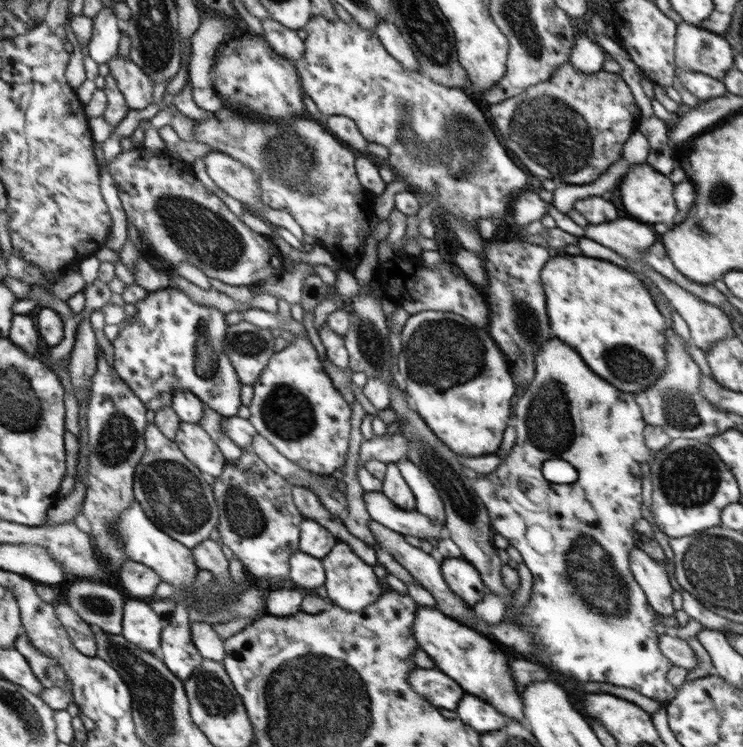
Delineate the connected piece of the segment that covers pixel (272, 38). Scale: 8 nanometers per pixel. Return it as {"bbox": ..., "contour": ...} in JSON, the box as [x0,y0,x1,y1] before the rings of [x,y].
{"bbox":[261,17,304,62],"contour":[[[272,17],[261,20],[263,37],[266,42],[286,59],[296,62],[304,54],[304,37],[302,33],[286,28]]]}

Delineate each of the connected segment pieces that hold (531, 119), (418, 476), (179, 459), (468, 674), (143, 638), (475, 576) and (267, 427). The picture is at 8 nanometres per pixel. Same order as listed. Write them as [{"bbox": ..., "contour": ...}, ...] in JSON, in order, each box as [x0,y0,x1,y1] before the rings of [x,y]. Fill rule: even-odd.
[{"bbox":[490,62,642,186],"contour":[[[571,62],[559,66],[548,80],[525,88],[525,91],[521,92],[518,96],[503,100],[500,104],[490,105],[490,116],[492,116],[491,122],[494,126],[494,131],[498,133],[503,145],[508,150],[512,150],[512,152],[520,158],[530,173],[533,175],[536,174],[536,177],[541,180],[550,179],[557,183],[572,184],[576,186],[592,184],[602,172],[606,172],[606,168],[610,168],[610,165],[614,164],[621,158],[623,146],[630,138],[630,135],[638,130],[637,126],[642,118],[641,110],[636,102],[636,98],[621,74],[606,72],[604,69],[599,70],[598,72],[593,72],[592,74],[584,74],[576,68],[573,68]]]},{"bbox":[395,459,445,527],"contour":[[[408,459],[400,460],[395,463],[400,469],[401,475],[405,478],[407,485],[415,496],[415,510],[421,512],[424,516],[439,522],[442,527],[445,526],[445,508],[443,500],[427,473],[422,472],[418,466],[414,465]]]},{"bbox":[134,423,220,549],"contour":[[[149,423],[146,428],[146,454],[135,472],[134,479],[135,500],[140,503],[146,516],[165,533],[187,545],[188,548],[193,549],[203,540],[210,538],[212,529],[218,527],[220,506],[213,495],[213,486],[209,477],[189,462],[175,441],[164,436],[154,423]]]},{"bbox":[412,607,525,723],"contour":[[[418,607],[412,632],[419,644],[418,648],[432,658],[435,667],[452,678],[465,694],[486,700],[507,719],[525,723],[524,707],[520,697],[522,688],[514,683],[508,666],[508,654],[497,648],[493,640],[488,639],[483,633],[446,616],[435,607]]]},{"bbox":[121,598,164,658],"contour":[[[138,598],[123,602],[121,627],[121,635],[127,637],[128,641],[144,652],[162,658],[160,632],[163,632],[164,624],[148,604],[138,602]]]},{"bbox":[441,556,488,607],"contour":[[[462,556],[444,558],[441,563],[441,573],[451,591],[471,607],[480,602],[488,592],[476,567]]]},{"bbox":[248,335,351,476],"contour":[[[295,335],[295,340],[279,352],[275,352],[253,384],[253,399],[248,405],[249,421],[268,442],[271,442],[278,453],[290,460],[294,465],[320,475],[332,476],[335,470],[341,469],[346,463],[348,442],[350,442],[351,407],[340,392],[332,385],[323,362],[310,339]]]}]

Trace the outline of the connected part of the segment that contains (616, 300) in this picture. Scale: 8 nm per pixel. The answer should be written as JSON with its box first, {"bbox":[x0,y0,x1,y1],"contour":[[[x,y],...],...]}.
{"bbox":[540,252,668,394],"contour":[[[560,252],[560,256],[550,257],[544,263],[540,278],[542,278],[550,326],[554,334],[562,342],[572,346],[588,364],[588,368],[592,368],[598,376],[608,380],[618,390],[636,394],[652,386],[658,377],[663,375],[668,366],[665,357],[667,345],[665,330],[668,327],[647,288],[642,286],[642,282],[636,276],[604,260],[594,260],[584,255],[562,256]]]}

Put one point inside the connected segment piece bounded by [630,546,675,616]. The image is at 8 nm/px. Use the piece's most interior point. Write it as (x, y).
(649, 574)

